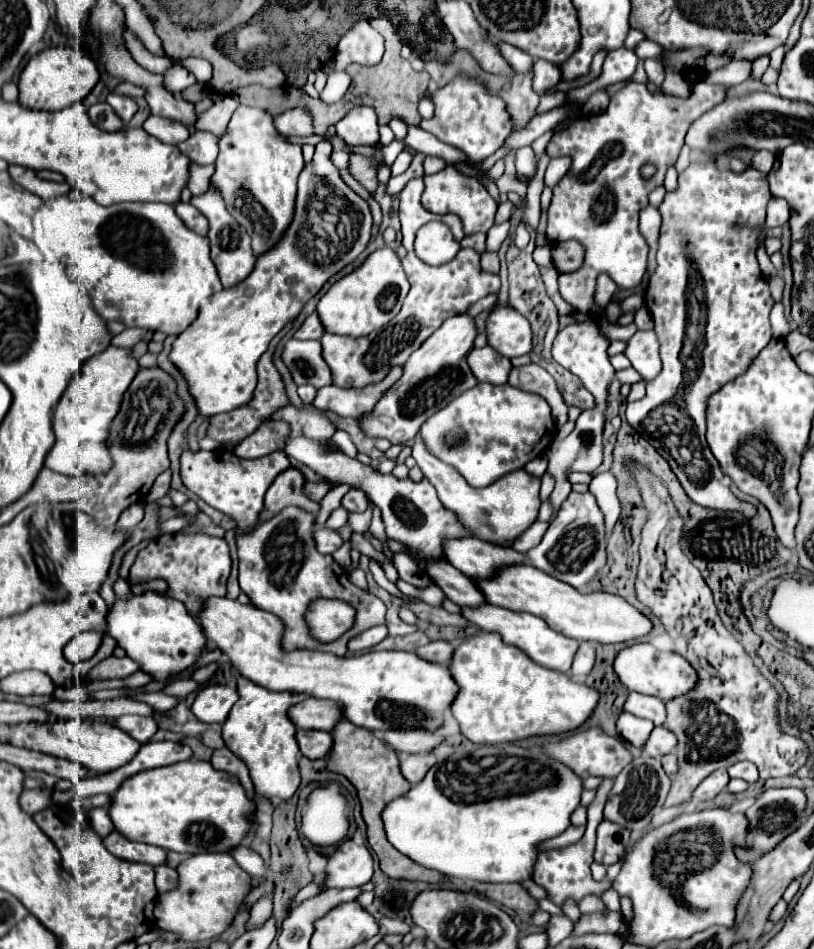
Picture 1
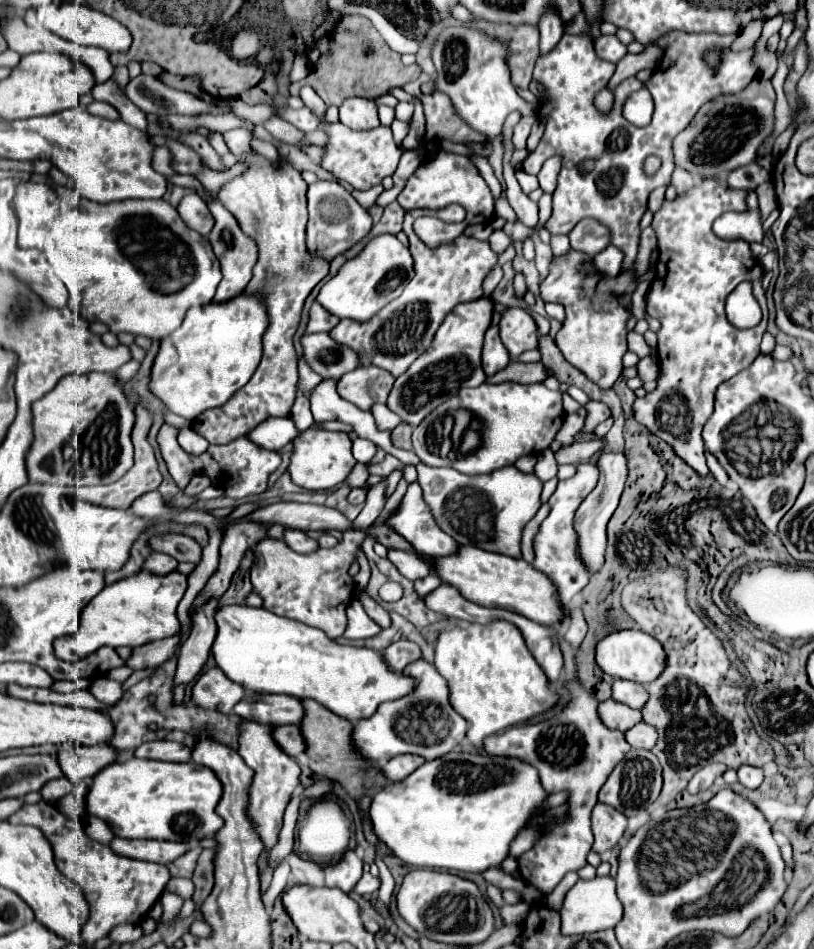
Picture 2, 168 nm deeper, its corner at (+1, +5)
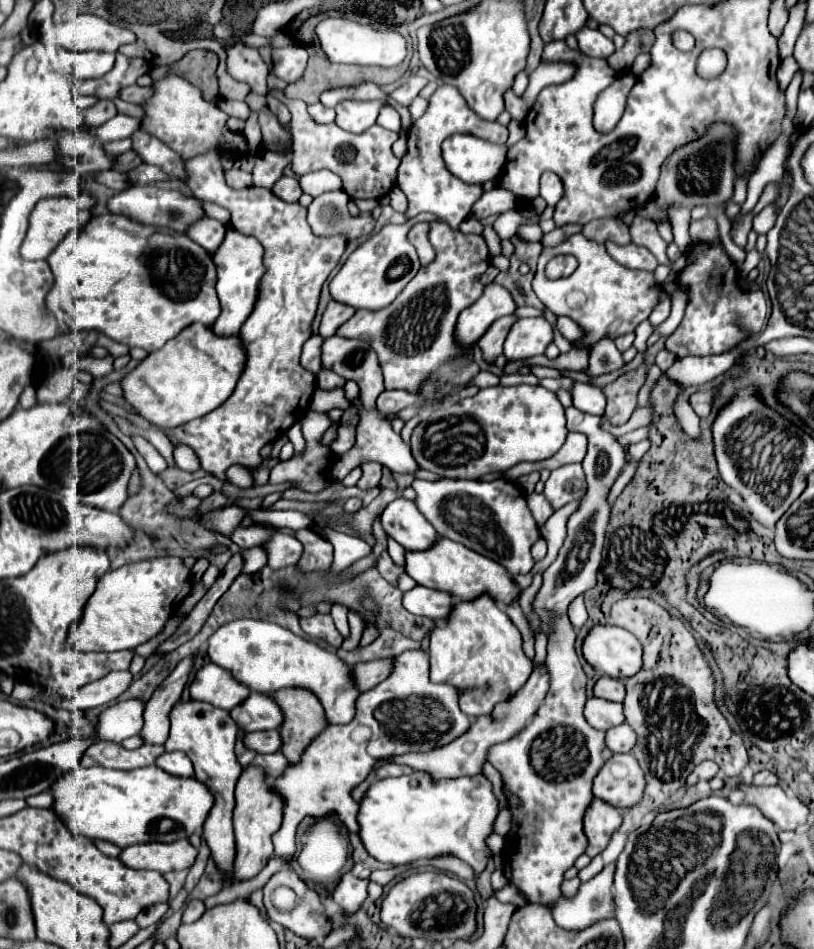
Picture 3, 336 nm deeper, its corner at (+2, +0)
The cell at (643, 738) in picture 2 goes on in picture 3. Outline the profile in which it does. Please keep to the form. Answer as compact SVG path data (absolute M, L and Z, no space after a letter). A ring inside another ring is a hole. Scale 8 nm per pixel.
M622 723L620 727L612 727L612 731L606 731L606 739L608 747L614 753L630 753L638 743L638 735L636 731L632 731L628 723Z

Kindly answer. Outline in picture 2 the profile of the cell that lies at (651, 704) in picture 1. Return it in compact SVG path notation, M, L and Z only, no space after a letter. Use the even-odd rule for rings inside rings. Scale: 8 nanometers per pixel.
M615 680L613 682L613 698L631 708L641 708L647 702L647 690L631 680Z

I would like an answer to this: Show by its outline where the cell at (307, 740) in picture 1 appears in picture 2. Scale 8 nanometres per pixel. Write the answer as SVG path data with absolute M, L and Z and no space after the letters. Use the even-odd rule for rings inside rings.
M287 724L287 726L275 726L273 728L273 740L279 744L281 750L285 750L285 754L289 756L299 756L305 750L305 742L301 736L299 726L295 724Z

